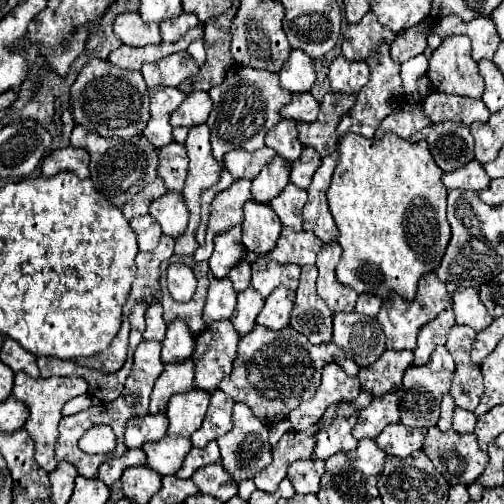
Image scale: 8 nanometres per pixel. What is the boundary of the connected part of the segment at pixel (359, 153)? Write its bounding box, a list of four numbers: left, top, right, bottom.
[326,133,450,301]

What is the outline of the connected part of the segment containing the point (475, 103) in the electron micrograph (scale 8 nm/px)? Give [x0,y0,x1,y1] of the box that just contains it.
[422,91,490,125]

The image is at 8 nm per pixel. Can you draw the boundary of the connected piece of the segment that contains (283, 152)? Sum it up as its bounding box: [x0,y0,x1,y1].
[266,119,302,161]

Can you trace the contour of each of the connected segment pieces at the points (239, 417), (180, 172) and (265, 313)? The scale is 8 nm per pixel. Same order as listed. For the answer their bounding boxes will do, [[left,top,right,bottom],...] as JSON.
[[216,403,272,483],[158,141,188,193],[258,289,294,329]]

